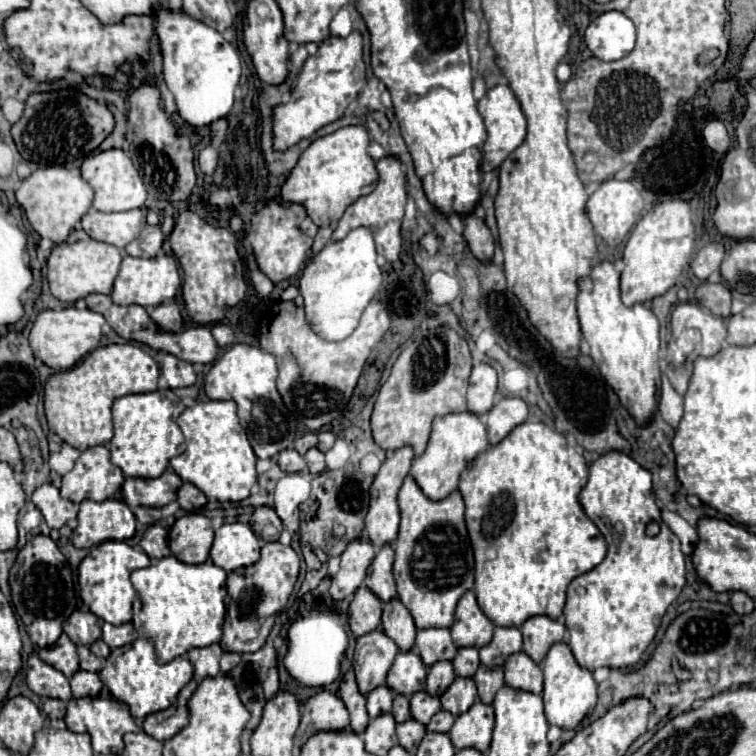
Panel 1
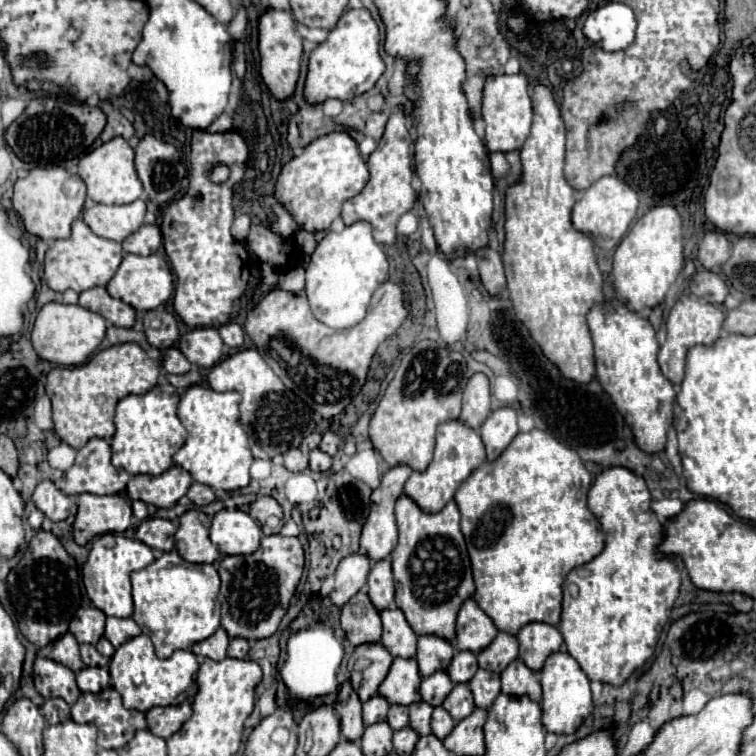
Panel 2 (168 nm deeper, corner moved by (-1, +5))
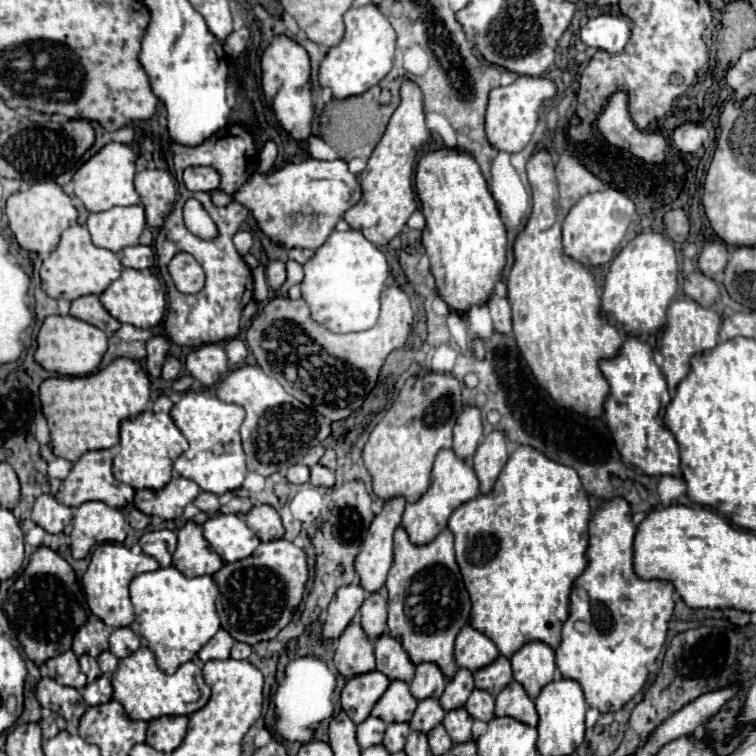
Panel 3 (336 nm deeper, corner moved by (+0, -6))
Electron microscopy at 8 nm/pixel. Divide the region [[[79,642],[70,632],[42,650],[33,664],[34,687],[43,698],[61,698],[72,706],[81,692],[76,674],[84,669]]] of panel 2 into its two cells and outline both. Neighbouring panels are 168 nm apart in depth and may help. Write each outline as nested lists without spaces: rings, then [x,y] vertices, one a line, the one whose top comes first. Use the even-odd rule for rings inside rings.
[[[67,632],[67,634],[59,637],[59,640],[55,640],[50,646],[44,648],[42,654],[45,658],[64,665],[77,674],[78,671],[84,669],[84,664],[79,654],[79,645],[75,637],[71,636],[70,632]]]
[[[39,654],[33,664],[34,687],[43,698],[61,698],[72,706],[81,692],[76,683],[76,673]]]

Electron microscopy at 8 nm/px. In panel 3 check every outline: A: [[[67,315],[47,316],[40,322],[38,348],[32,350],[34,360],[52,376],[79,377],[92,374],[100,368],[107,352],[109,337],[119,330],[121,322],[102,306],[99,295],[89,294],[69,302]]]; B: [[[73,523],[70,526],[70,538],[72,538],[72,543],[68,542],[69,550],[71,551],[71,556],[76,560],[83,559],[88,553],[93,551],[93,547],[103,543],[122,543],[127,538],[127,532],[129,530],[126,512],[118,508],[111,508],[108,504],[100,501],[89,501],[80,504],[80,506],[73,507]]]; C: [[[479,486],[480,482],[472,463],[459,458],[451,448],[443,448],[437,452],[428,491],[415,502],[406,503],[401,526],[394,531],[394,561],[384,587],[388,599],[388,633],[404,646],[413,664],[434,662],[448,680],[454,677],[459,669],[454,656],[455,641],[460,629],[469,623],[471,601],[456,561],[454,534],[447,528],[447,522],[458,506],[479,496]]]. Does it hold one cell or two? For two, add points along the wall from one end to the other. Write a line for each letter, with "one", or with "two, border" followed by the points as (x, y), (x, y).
A: two, border (68, 314), (95, 325), (108, 337)
B: one
C: two, border (401, 524), (407, 535), (416, 543), (430, 541), (446, 527)

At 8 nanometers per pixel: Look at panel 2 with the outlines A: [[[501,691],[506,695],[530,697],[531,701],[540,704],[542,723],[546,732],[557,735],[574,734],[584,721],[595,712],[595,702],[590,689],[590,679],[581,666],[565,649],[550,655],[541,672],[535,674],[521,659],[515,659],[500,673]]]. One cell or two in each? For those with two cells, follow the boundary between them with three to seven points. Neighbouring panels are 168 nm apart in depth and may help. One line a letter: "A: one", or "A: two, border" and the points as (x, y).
A: two, border (538, 674), (537, 678), (541, 687), (540, 704)

